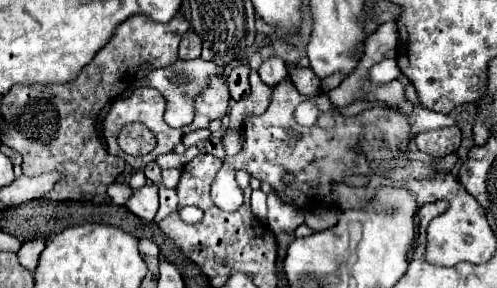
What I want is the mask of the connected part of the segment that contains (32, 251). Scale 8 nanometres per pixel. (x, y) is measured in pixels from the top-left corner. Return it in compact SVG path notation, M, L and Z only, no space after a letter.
M32 240L32 242L26 242L22 244L20 252L18 252L18 258L20 258L20 264L26 268L26 270L34 270L38 266L38 258L40 258L40 252L44 250L44 240Z

